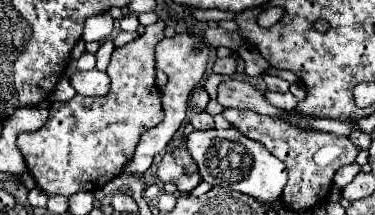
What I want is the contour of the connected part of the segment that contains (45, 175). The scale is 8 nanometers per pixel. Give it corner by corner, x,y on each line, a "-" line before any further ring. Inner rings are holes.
155,22
147,26
145,34
135,38
133,42
115,48
111,64
107,68
107,74
111,78
111,90
103,98
83,98
75,96
67,102
53,102
49,108
47,122
33,132
21,132
17,136
17,148
21,150
29,174
35,178
37,186
45,194
63,194
71,196
75,192
95,192
103,188
109,180
121,174
125,164
133,158
135,146
143,132
157,126
163,120
163,108
161,108
161,92
155,84
155,46
159,40
163,40
165,22

